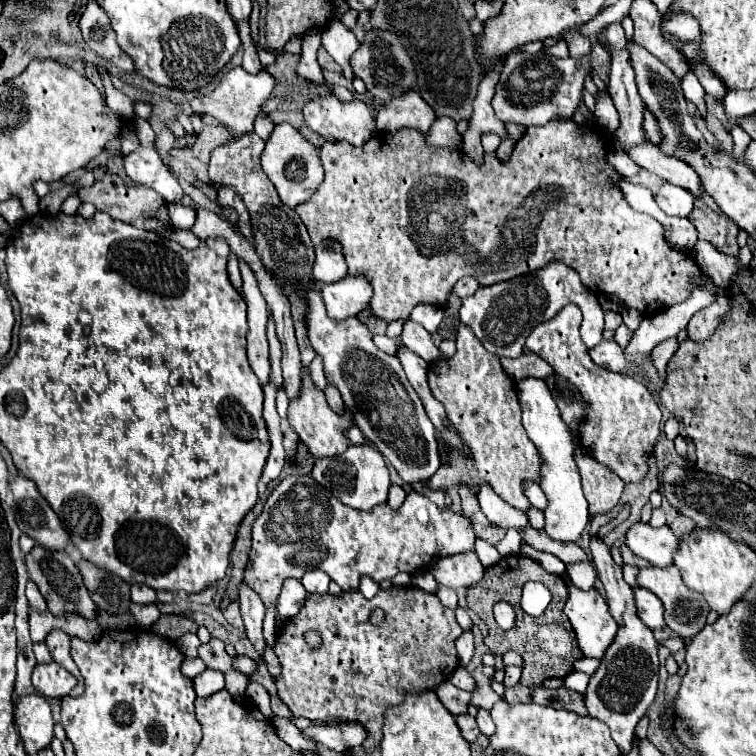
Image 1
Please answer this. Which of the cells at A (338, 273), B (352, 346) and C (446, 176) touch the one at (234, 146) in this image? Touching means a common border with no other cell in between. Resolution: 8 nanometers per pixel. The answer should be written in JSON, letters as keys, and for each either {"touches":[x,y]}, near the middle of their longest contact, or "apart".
{"A":{"touches":[312,266]},"B":{"touches":[306,320]},"C":{"touches":[304,226]}}

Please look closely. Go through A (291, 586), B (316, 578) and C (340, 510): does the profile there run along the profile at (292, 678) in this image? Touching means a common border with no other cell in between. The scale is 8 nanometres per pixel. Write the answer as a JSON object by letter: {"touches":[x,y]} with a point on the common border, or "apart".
{"A":{"touches":[300,609]},"B":{"touches":[318,593]},"C":{"touches":[350,590]}}

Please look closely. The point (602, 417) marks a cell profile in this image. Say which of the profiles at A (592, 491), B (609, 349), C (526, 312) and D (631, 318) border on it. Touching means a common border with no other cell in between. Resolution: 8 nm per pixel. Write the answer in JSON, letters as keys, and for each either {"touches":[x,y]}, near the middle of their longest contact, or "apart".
{"A":{"touches":[602,463]},"B":{"touches":[601,366]},"C":{"touches":[556,315]},"D":"apart"}

